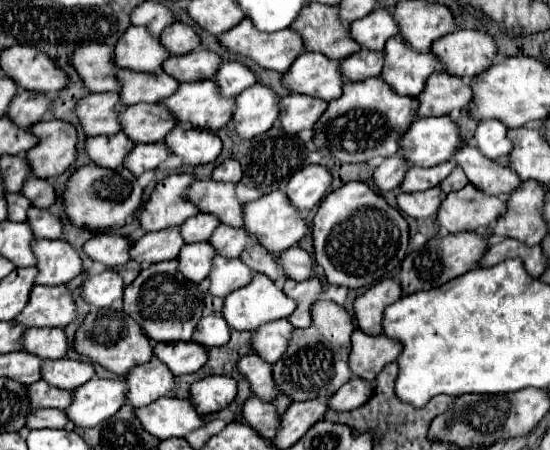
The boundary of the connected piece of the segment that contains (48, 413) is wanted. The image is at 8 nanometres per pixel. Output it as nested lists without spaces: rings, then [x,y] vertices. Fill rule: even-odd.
[[[35,409],[33,413],[29,413],[29,425],[27,429],[45,429],[45,427],[53,427],[53,429],[65,429],[69,427],[69,417],[65,417],[63,409]]]

